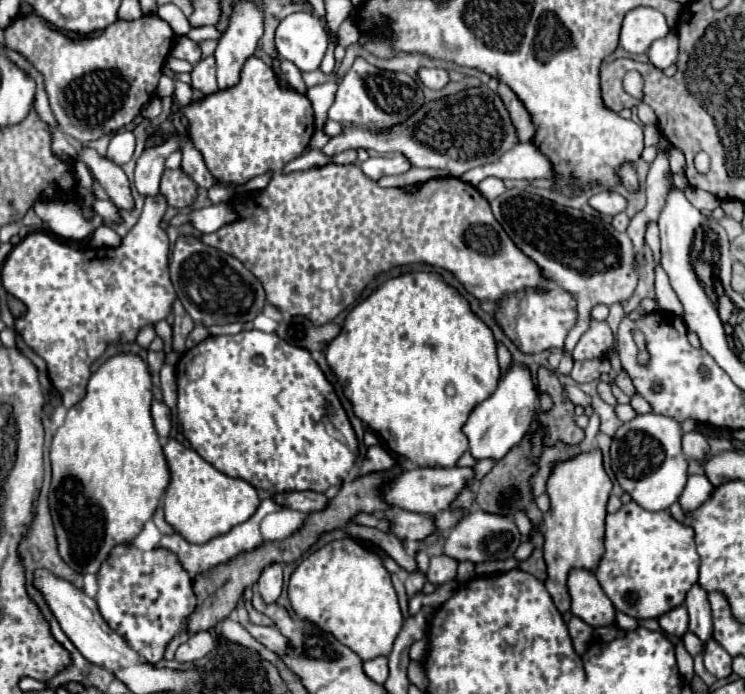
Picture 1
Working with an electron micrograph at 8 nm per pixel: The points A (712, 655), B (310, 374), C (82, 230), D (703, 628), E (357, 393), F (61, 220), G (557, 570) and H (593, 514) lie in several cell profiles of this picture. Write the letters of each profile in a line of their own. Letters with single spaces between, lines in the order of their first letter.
A
B
C F
D
E
G H

